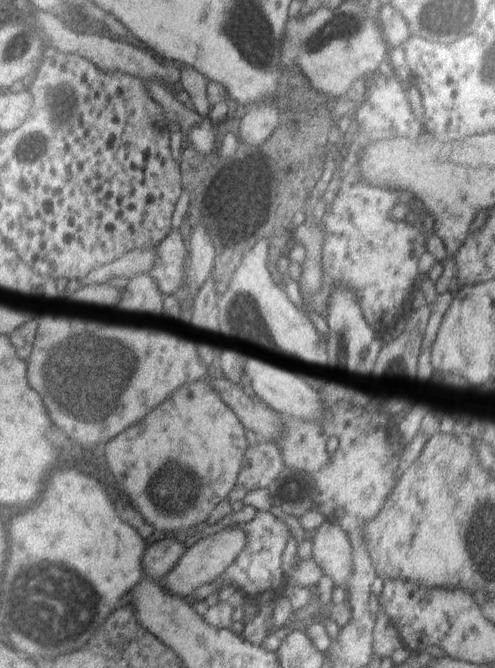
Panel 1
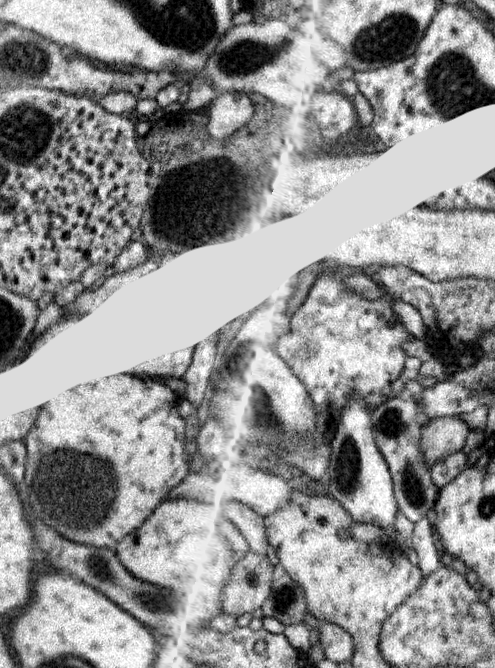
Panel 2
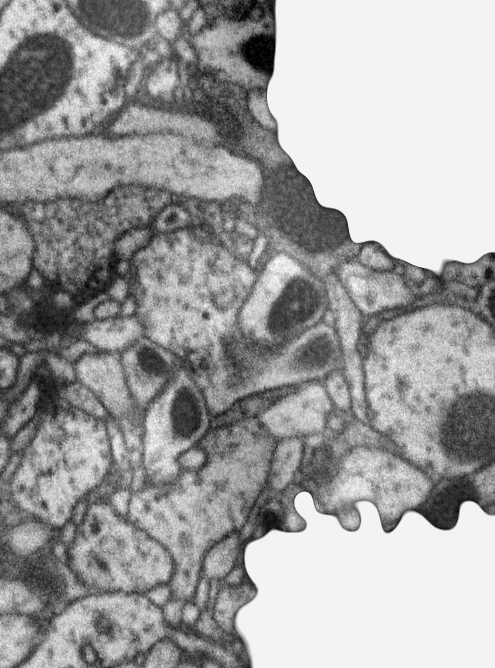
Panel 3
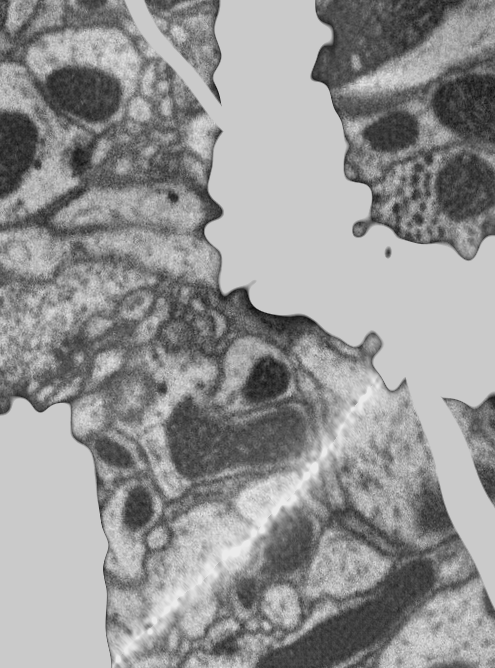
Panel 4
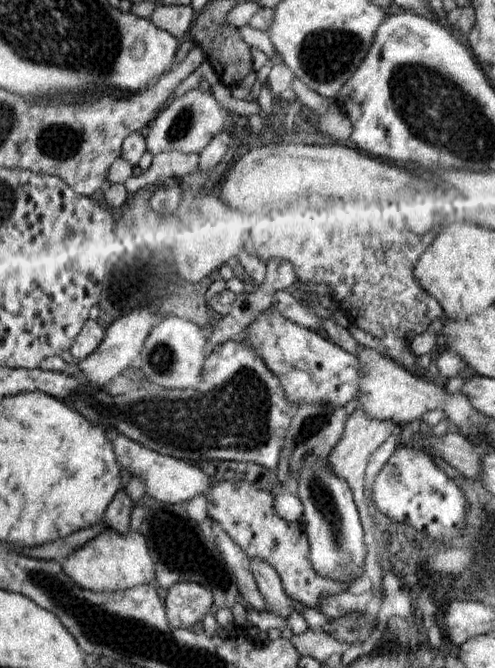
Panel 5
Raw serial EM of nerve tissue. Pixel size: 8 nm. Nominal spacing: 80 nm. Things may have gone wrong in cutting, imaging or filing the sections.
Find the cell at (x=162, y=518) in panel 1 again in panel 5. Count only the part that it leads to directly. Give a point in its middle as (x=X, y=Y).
(x=115, y=562)

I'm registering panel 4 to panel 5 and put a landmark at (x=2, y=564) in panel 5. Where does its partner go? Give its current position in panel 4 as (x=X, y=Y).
(x=456, y=557)

